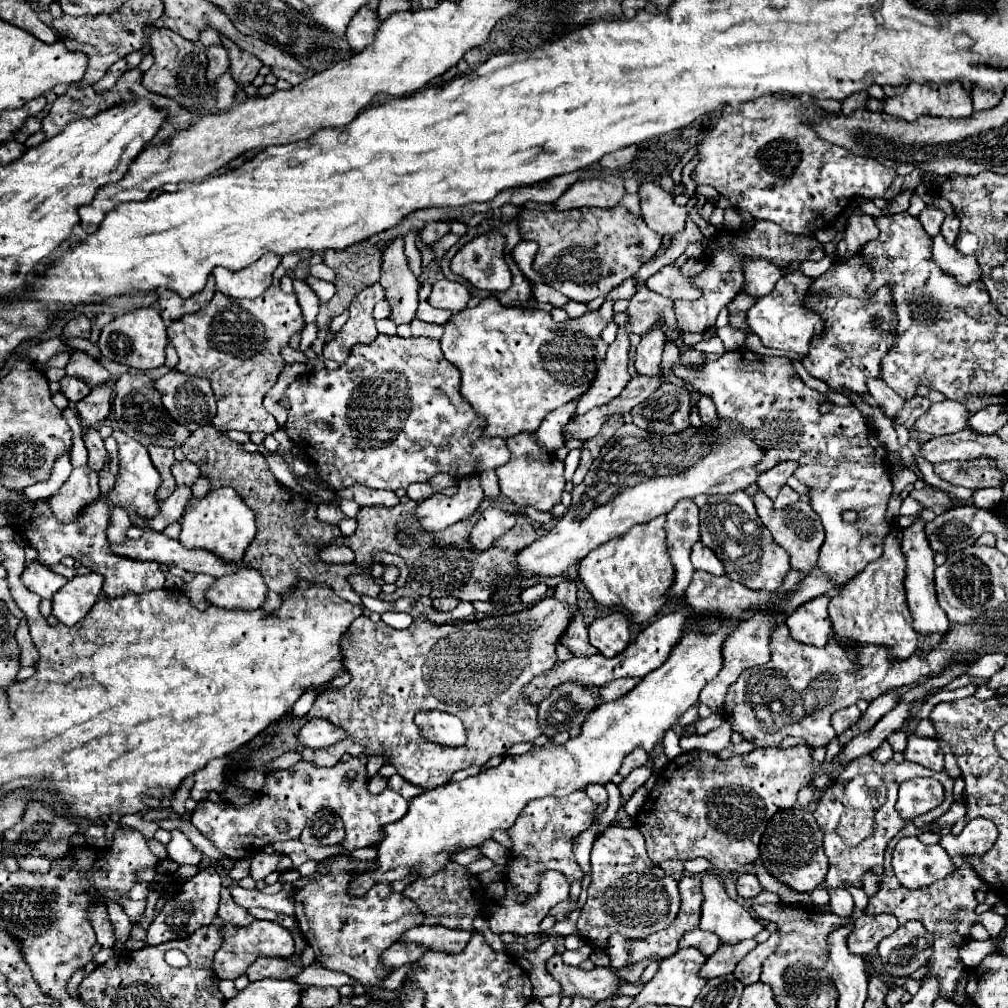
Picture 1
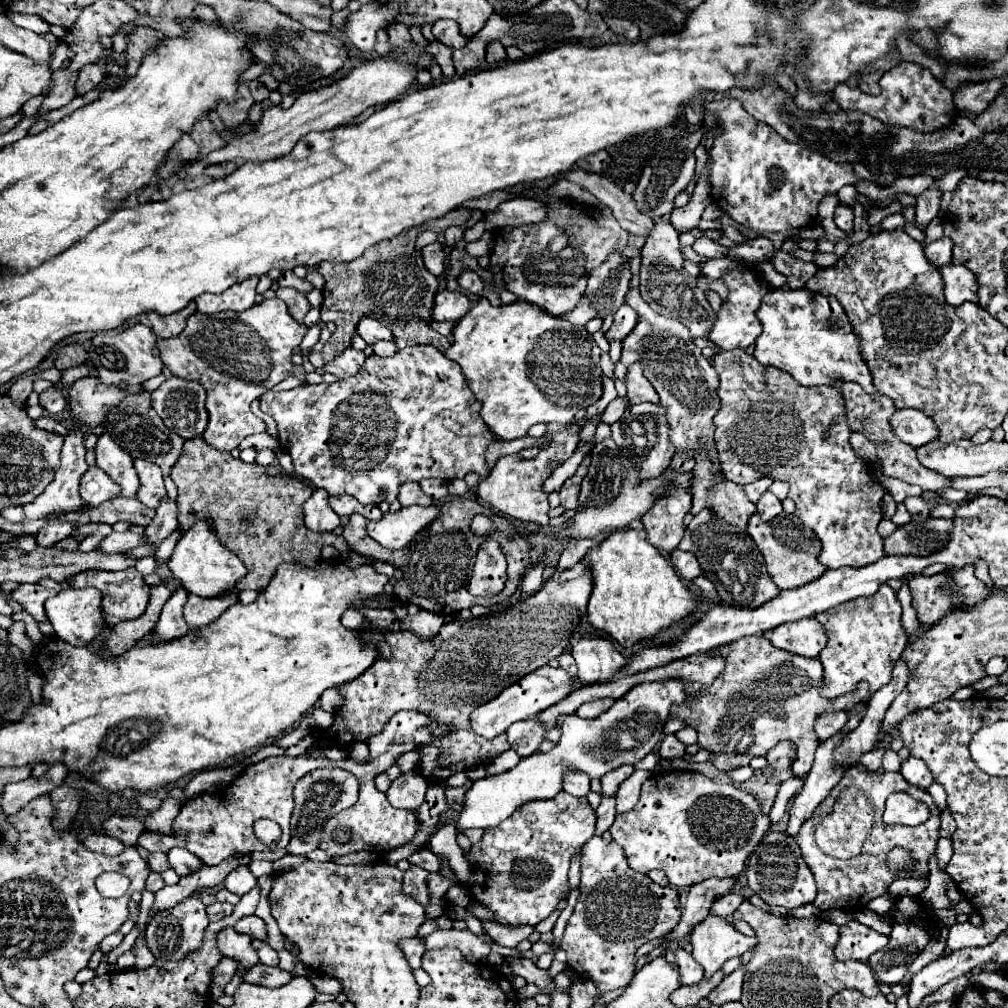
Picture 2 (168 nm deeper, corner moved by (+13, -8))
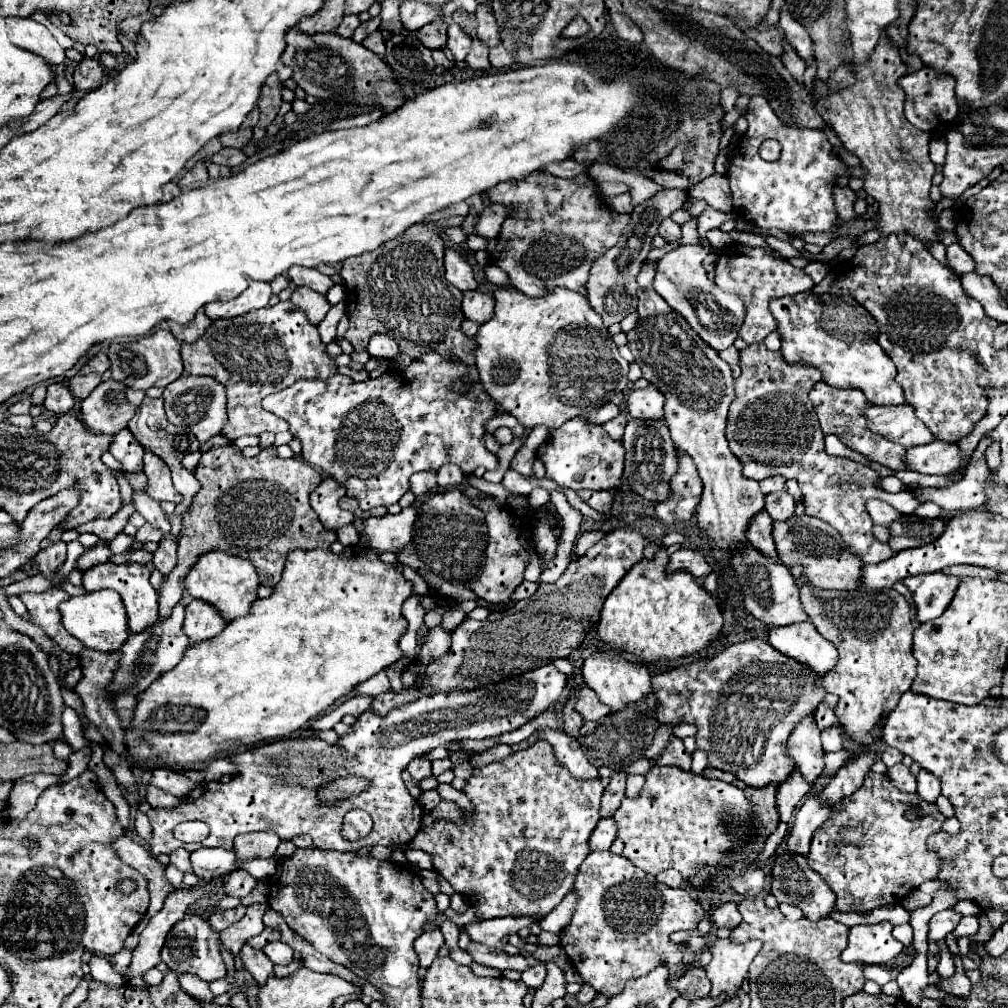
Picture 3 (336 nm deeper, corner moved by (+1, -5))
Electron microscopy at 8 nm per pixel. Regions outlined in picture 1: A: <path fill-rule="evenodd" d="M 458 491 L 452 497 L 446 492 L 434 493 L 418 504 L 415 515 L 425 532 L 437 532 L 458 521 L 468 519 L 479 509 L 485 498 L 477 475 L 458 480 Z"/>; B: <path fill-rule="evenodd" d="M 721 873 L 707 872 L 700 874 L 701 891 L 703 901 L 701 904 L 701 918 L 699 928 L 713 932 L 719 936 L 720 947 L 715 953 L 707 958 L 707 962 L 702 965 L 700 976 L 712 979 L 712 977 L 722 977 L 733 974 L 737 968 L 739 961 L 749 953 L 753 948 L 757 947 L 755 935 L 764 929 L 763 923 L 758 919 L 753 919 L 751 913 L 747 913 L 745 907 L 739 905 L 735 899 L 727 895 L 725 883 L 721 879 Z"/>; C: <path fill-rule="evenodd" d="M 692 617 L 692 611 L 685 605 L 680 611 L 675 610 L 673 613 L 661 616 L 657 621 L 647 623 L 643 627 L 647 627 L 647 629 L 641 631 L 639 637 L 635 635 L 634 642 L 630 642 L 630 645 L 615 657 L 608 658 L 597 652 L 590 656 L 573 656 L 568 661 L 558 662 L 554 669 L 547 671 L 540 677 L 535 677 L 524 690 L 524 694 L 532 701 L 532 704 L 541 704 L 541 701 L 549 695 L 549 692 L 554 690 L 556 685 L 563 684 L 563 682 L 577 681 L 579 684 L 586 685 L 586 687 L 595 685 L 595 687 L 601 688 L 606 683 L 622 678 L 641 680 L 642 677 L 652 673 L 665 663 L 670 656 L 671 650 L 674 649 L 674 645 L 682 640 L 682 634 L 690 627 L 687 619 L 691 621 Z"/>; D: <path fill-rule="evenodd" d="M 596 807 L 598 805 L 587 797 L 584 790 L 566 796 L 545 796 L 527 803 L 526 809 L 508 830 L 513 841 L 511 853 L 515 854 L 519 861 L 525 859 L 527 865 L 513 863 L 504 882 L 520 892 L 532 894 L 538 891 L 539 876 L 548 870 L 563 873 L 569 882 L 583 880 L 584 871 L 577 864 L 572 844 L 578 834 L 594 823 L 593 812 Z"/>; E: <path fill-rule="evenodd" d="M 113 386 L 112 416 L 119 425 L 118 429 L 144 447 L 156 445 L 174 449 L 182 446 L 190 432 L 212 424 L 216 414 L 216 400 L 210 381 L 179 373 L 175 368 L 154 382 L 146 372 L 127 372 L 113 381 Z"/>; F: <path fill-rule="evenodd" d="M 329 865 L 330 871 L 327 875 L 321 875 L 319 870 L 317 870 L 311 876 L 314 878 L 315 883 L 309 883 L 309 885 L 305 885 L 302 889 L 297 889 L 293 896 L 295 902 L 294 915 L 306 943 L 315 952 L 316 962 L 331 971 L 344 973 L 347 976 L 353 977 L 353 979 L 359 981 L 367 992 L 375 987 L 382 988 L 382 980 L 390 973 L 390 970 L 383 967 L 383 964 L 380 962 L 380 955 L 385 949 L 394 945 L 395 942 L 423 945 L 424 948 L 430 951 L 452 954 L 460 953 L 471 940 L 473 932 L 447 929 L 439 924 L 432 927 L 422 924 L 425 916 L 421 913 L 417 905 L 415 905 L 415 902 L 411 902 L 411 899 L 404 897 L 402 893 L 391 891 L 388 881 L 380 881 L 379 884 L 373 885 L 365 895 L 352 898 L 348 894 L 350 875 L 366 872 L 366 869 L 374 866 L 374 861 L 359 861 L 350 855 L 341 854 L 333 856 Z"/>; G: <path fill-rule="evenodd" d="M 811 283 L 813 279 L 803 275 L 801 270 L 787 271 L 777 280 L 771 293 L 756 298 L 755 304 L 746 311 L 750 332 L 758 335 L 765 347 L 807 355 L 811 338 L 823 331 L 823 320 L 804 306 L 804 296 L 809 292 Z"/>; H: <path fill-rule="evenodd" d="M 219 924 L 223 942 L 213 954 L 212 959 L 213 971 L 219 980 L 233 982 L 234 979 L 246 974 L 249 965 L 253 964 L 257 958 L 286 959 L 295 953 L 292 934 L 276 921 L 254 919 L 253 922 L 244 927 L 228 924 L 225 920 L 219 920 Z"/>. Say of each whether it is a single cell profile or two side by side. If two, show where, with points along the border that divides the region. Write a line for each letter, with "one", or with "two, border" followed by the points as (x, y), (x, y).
A: one
B: two, border (752, 938), (749, 937), (733, 943), (722, 942)
C: one
D: one
E: two, border (154, 382), (153, 386), (159, 393), (162, 406), (166, 412), (189, 432)
F: two, border (421, 924), (409, 928), (398, 941)
G: one
H: one

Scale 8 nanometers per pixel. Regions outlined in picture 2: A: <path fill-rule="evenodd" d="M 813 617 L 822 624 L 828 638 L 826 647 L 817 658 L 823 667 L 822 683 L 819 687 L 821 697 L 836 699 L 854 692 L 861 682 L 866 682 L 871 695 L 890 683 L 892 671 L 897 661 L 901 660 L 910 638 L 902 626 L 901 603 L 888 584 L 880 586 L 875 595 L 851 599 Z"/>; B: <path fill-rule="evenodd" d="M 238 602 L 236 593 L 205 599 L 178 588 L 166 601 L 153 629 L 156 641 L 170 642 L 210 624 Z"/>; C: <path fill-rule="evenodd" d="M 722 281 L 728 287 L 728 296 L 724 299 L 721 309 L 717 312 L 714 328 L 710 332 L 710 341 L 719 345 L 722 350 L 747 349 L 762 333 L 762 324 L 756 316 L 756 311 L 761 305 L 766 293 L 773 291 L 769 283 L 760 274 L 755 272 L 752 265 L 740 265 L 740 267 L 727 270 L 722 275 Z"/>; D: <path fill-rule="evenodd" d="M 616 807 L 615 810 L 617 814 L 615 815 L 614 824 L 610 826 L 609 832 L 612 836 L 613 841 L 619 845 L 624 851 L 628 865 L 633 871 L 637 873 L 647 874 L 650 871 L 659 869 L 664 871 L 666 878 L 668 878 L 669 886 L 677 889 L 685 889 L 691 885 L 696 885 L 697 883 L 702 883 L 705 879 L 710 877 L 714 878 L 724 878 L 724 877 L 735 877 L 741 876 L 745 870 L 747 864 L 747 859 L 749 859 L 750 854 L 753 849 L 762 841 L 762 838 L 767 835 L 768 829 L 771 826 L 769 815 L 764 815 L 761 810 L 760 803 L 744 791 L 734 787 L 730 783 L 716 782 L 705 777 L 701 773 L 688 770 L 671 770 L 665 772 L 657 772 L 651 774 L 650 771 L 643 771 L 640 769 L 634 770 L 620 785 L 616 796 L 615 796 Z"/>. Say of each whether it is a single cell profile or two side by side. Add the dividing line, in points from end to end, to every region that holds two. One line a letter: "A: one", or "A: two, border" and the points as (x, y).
A: one
B: two, border (188, 593), (183, 604), (182, 616), (189, 629)
C: one
D: two, border (651, 774), (641, 784), (635, 805), (625, 812), (617, 813)

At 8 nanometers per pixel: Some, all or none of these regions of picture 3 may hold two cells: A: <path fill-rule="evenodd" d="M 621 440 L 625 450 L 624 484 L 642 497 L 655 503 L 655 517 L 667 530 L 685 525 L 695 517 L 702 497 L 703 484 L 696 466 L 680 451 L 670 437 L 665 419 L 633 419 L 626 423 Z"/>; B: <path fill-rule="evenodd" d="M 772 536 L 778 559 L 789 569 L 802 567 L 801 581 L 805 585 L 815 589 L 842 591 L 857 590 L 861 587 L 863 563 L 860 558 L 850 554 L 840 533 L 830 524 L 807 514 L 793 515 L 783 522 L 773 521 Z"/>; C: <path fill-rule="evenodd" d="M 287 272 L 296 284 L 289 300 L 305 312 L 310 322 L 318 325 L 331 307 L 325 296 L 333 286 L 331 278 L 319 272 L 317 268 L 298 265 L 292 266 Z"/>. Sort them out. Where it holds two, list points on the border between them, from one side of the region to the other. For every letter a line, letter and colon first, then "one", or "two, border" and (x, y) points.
A: two, border (678, 449), (678, 464), (669, 482), (669, 495), (656, 504)
B: one
C: two, border (296, 287), (305, 285), (324, 295)

